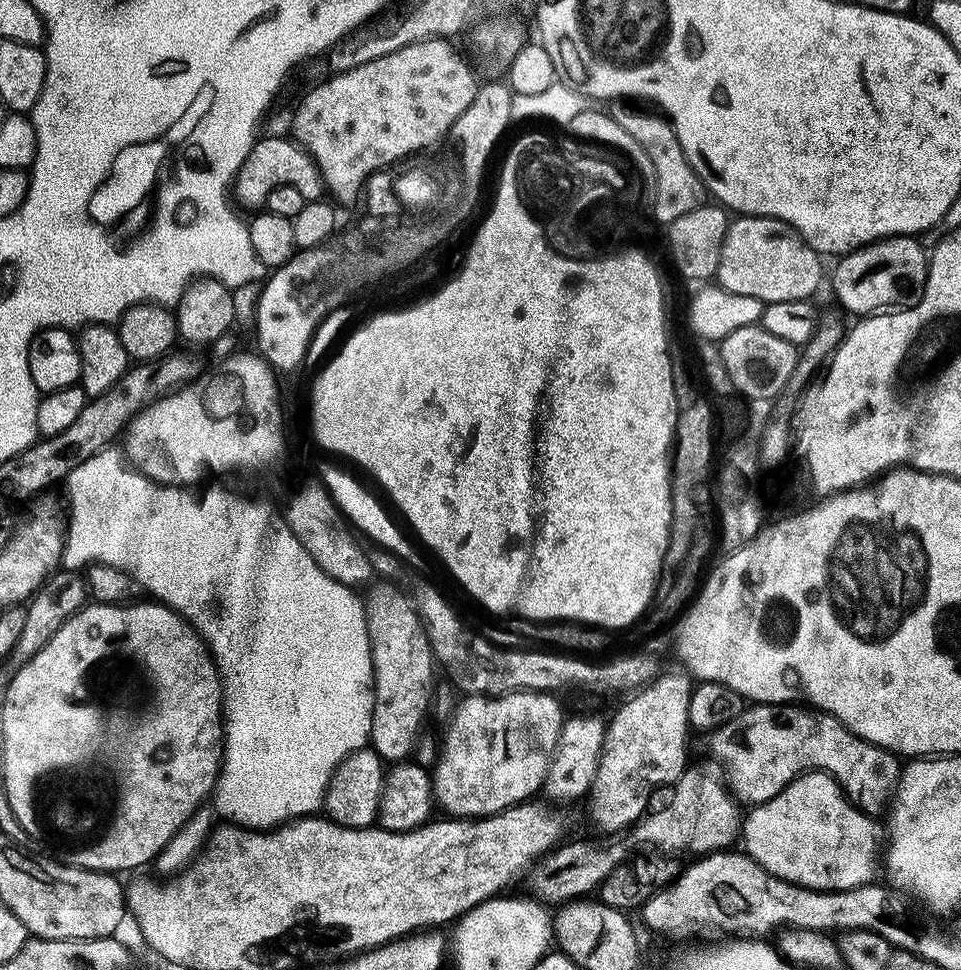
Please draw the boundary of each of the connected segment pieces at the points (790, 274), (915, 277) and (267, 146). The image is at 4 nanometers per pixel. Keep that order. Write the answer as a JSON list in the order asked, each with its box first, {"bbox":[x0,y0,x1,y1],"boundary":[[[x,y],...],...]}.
[{"bbox":[718,216,824,306],"boundary":[[[746,216],[729,223],[718,284],[730,294],[754,298],[766,306],[802,303],[811,301],[812,295],[819,290],[824,280],[823,263],[820,253],[815,252],[792,225],[768,216]]]},{"bbox":[839,236,932,318],"boundary":[[[891,236],[877,244],[869,244],[856,252],[850,252],[839,261],[840,264],[840,304],[855,318],[867,318],[887,314],[893,310],[903,310],[917,304],[924,296],[928,285],[928,275],[932,269],[929,249],[920,245],[915,236]]]},{"bbox":[234,136,325,209],"boundary":[[[272,136],[269,140],[257,139],[250,158],[246,158],[240,177],[236,179],[234,185],[234,200],[241,209],[263,209],[270,194],[274,194],[274,190],[282,186],[294,186],[294,190],[298,190],[302,198],[310,202],[320,202],[325,199],[324,179],[318,170],[316,159],[301,144],[297,144],[295,139],[285,136]]]}]

